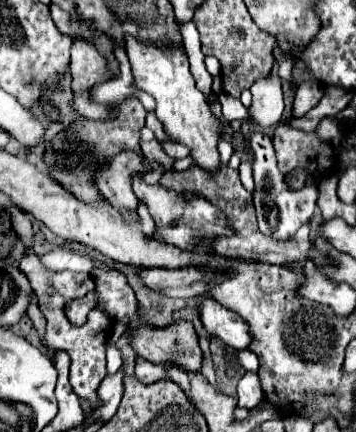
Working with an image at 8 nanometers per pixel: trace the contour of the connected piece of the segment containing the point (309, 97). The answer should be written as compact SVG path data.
M313 80L301 82L297 92L295 92L295 102L293 102L293 118L303 118L313 106L317 106L317 102L323 96L323 86L319 86Z

